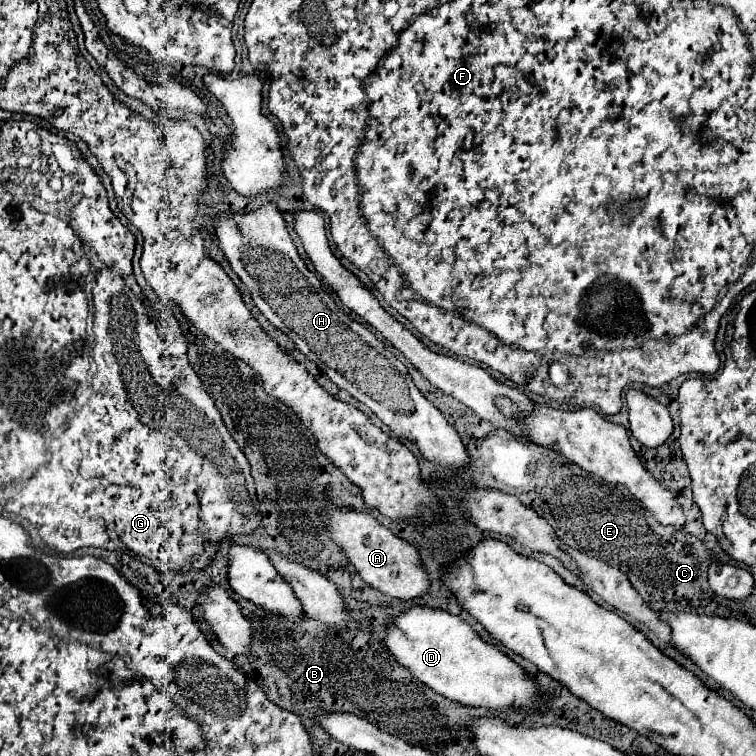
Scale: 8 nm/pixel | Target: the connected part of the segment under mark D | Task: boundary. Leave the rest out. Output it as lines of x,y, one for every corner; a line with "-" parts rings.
413,605
395,615
385,631
385,647
389,647
389,653
393,653
397,663
405,665
405,669
409,669
421,683
451,701
473,707
505,709
513,705
531,707
539,699
537,685
517,663
485,643
459,617
453,617
443,609

